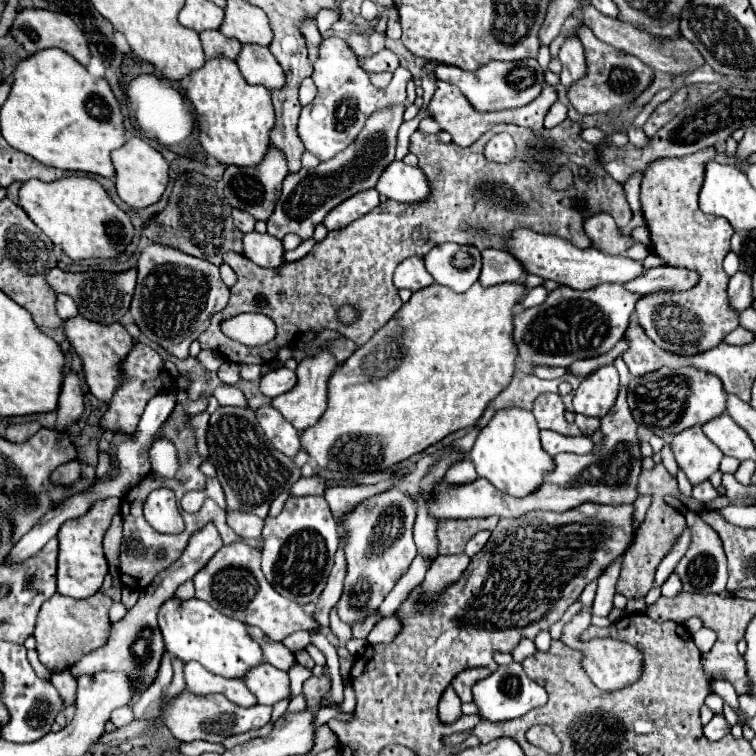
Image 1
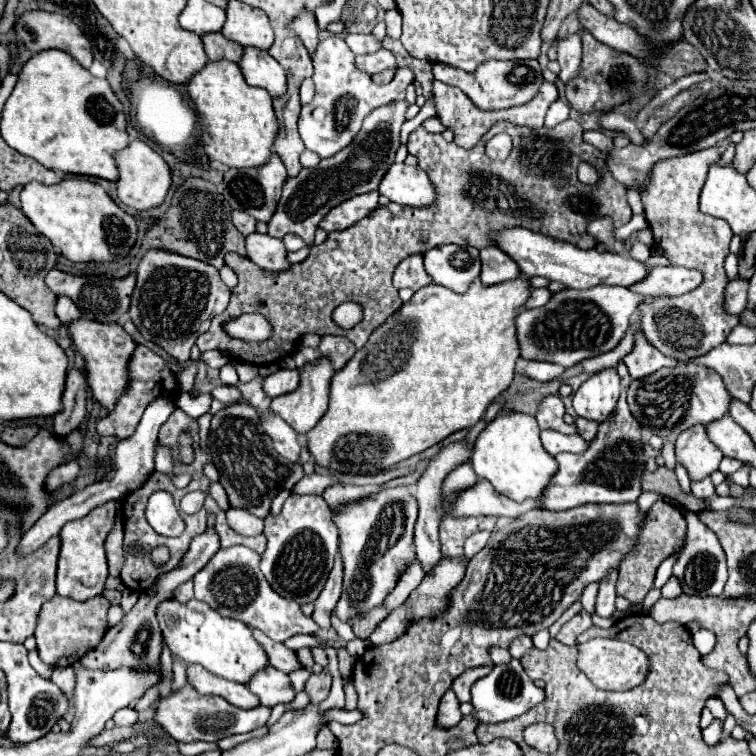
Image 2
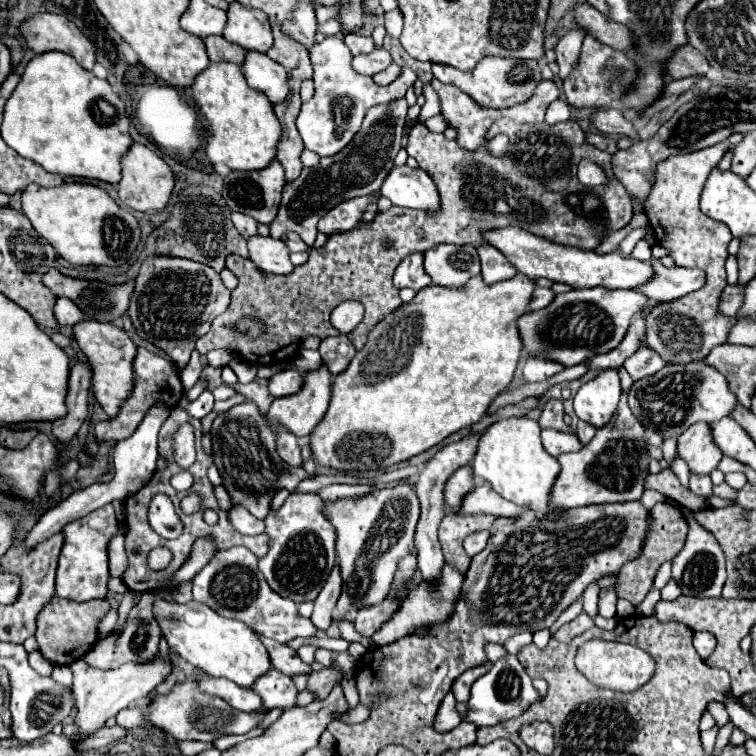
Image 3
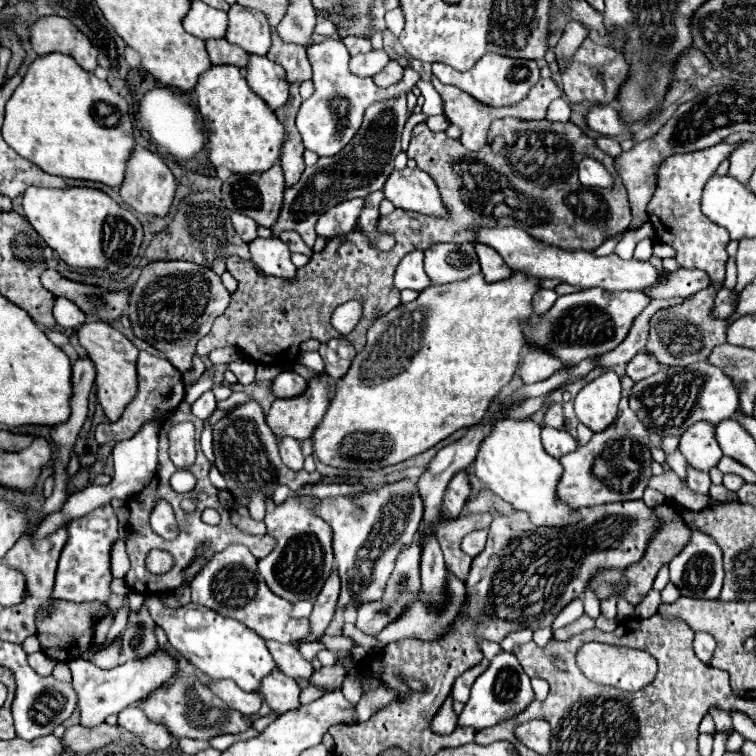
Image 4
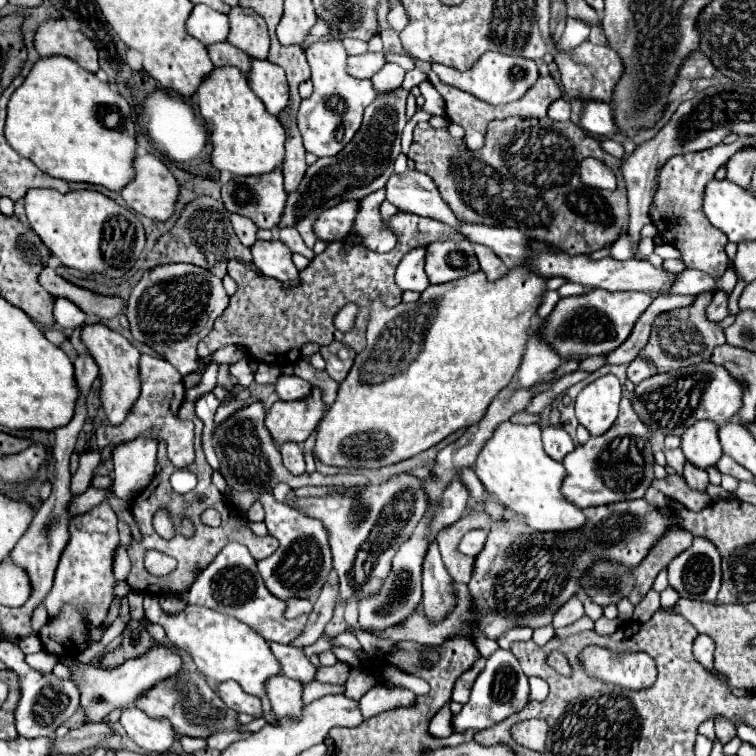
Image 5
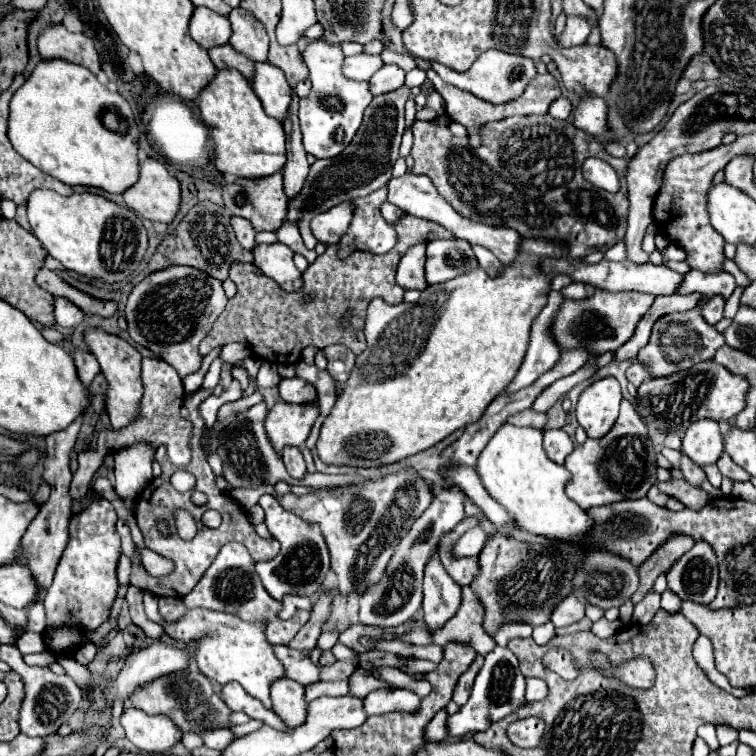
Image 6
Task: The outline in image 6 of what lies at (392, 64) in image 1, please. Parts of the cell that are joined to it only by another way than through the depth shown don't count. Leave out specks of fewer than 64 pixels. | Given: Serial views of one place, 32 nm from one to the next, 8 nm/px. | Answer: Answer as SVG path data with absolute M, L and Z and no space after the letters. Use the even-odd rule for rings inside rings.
M358 54L346 58L344 74L352 80L370 80L374 72L378 72L384 66L380 54Z

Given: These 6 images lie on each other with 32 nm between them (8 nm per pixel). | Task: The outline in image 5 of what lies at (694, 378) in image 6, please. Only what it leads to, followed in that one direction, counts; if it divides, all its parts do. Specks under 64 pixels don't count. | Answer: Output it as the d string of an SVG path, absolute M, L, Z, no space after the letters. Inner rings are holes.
M698 362L694 366L680 368L676 372L654 374L654 376L646 378L644 382L636 384L634 396L632 396L632 408L650 430L662 432L664 436L668 436L668 434L682 436L698 420L712 420L716 424L722 424L722 422L728 422L730 418L734 418L734 414L738 414L738 410L742 408L742 382L728 376L728 372L722 366L716 366L712 362Z

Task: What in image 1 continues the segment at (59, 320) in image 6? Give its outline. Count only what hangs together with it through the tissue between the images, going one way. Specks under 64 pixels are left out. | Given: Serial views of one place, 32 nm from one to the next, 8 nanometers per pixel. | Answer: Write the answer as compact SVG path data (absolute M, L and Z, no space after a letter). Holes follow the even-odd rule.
M58 294L58 298L56 298L56 310L58 310L62 320L72 318L72 316L78 314L78 308L76 308L74 300L68 294Z

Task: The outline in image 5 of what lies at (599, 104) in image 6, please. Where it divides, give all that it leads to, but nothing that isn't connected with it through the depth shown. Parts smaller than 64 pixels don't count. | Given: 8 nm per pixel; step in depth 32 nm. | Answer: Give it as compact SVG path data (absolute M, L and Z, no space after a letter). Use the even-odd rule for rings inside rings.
M588 102L582 110L580 124L584 130L588 130L600 138L620 134L620 128L616 126L616 120L612 116L612 106L606 102Z

